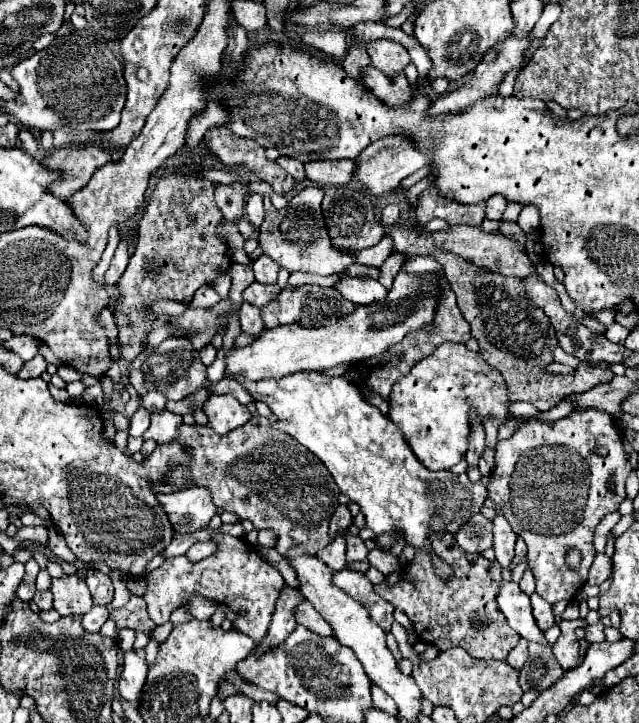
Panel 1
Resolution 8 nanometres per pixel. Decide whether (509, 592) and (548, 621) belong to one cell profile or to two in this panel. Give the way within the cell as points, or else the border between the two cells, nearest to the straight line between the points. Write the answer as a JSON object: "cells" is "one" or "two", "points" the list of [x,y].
{"cells":"two","points":[[530,596],[533,618],[536,619],[536,625],[544,632]]}

